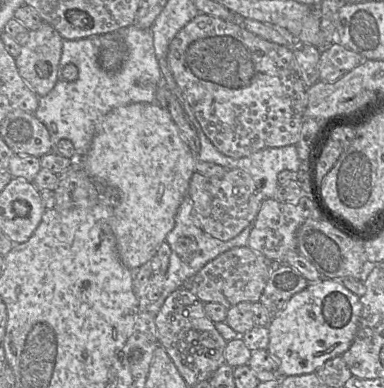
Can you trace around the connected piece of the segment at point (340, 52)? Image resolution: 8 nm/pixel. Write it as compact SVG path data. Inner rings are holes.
M337 42L320 50L319 80L322 81L335 81L365 60L359 53Z

